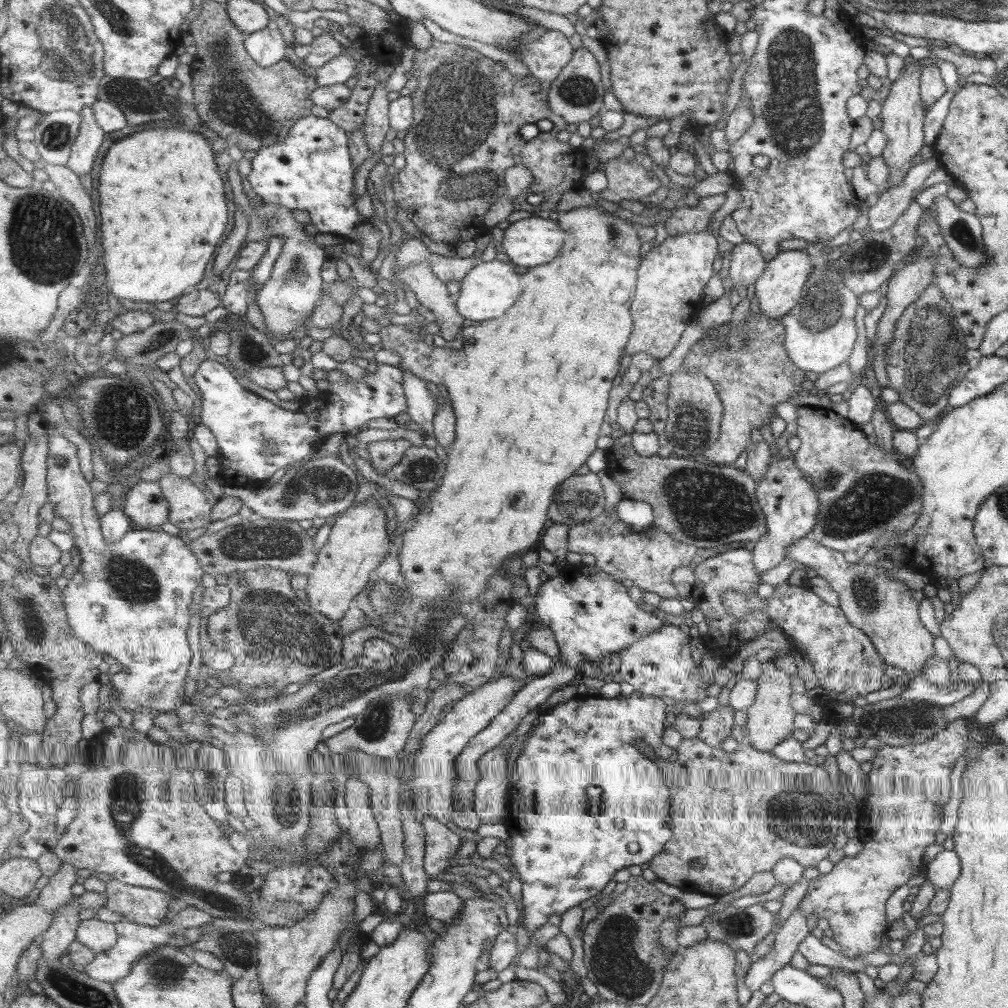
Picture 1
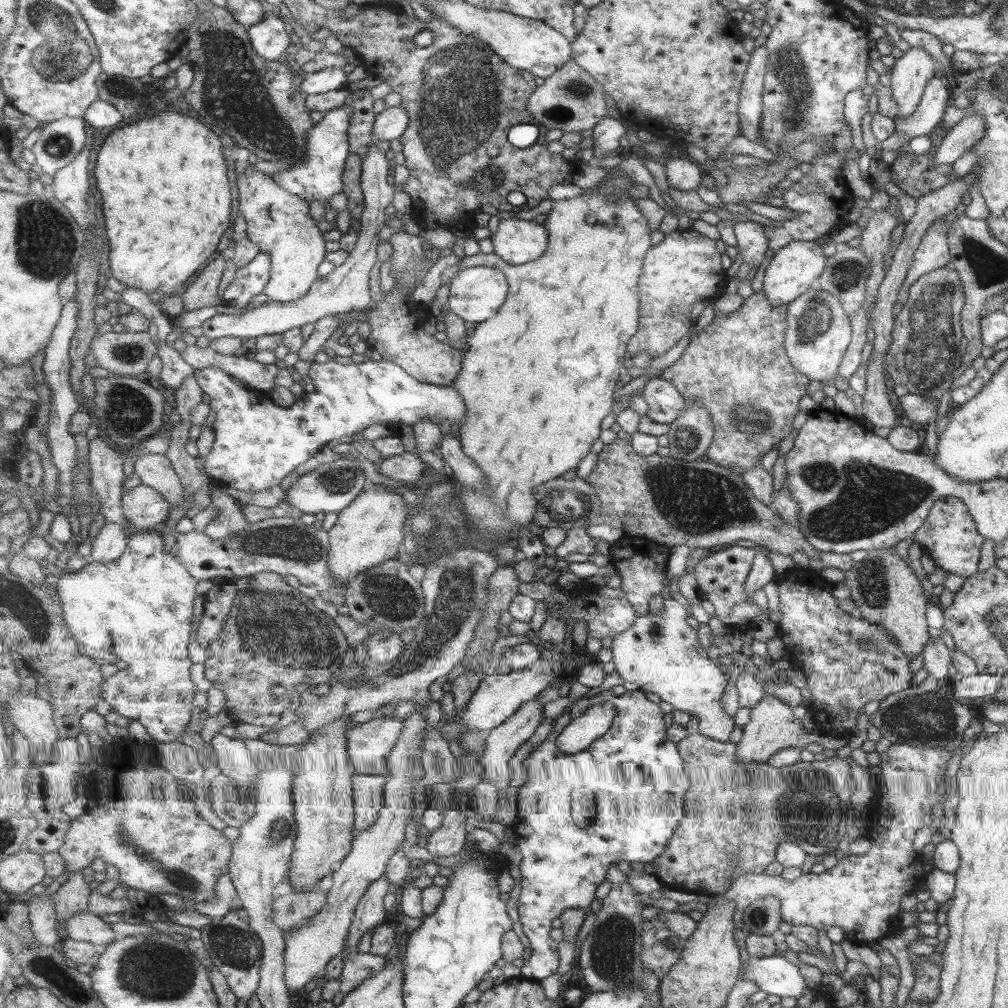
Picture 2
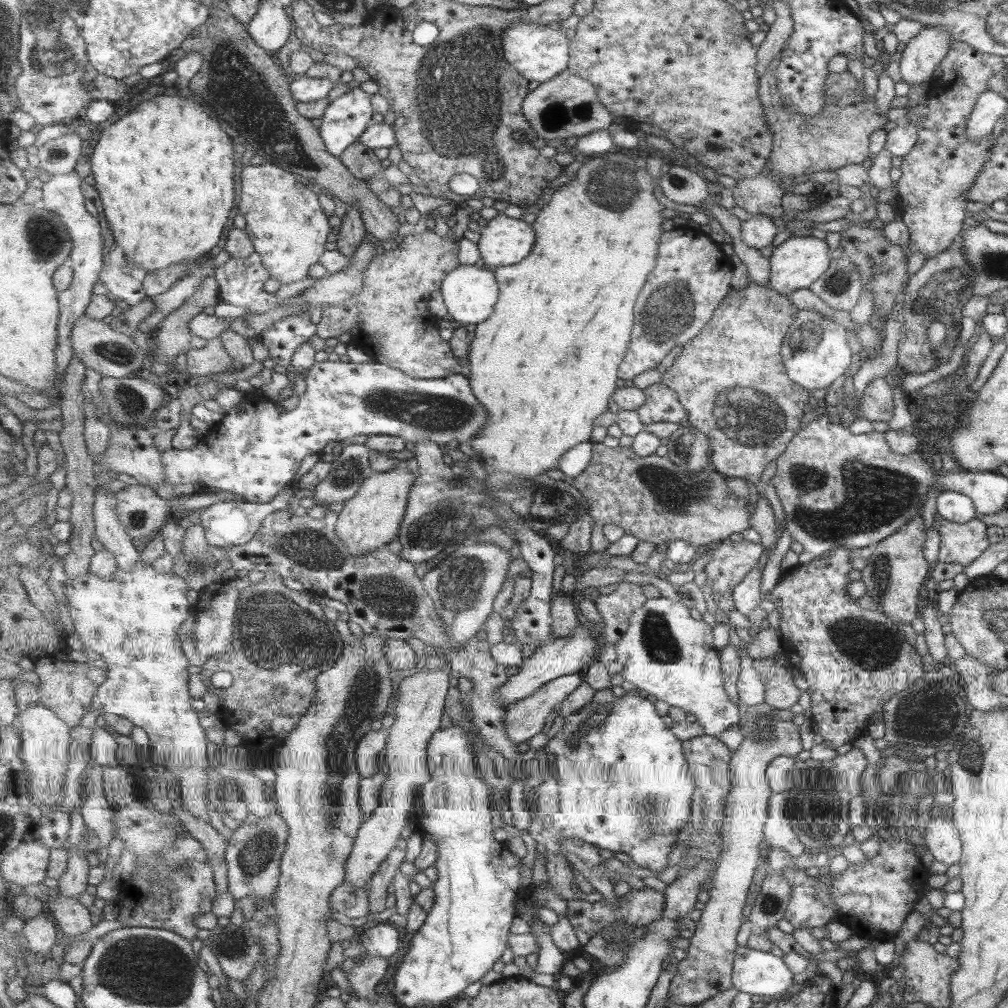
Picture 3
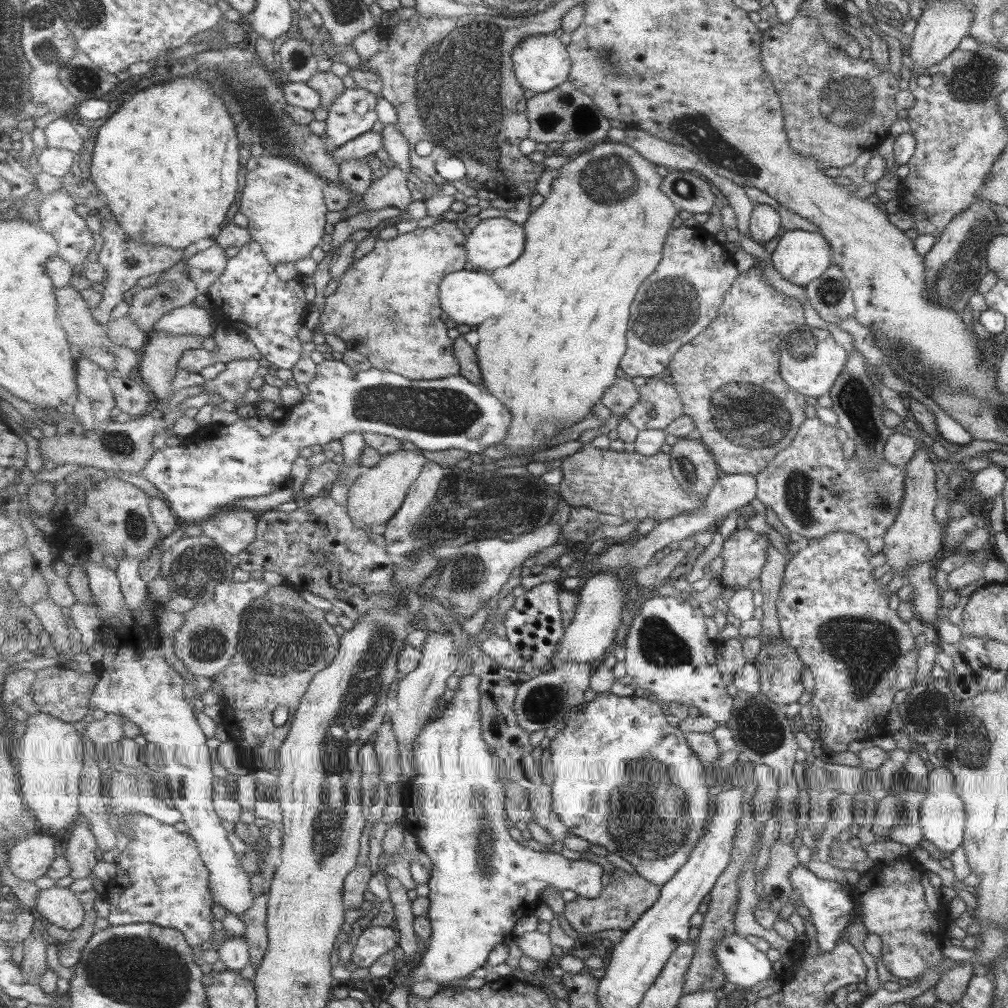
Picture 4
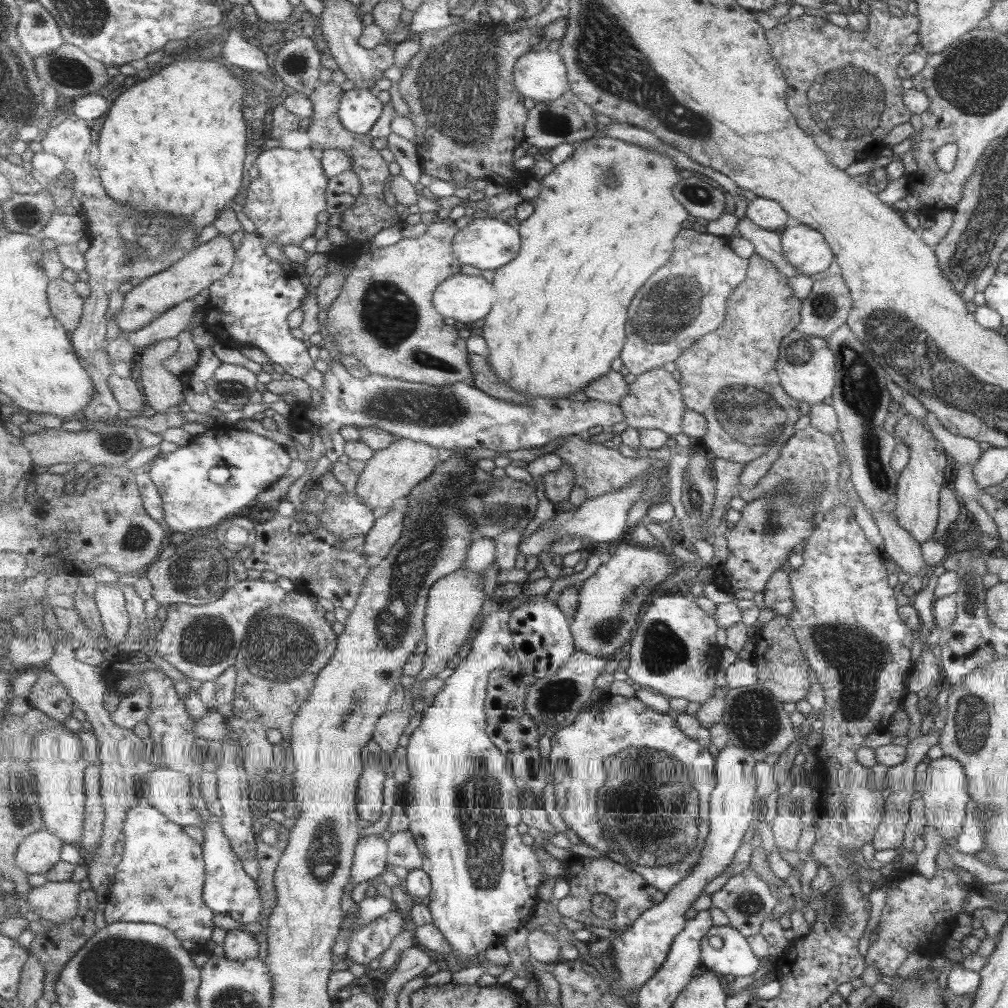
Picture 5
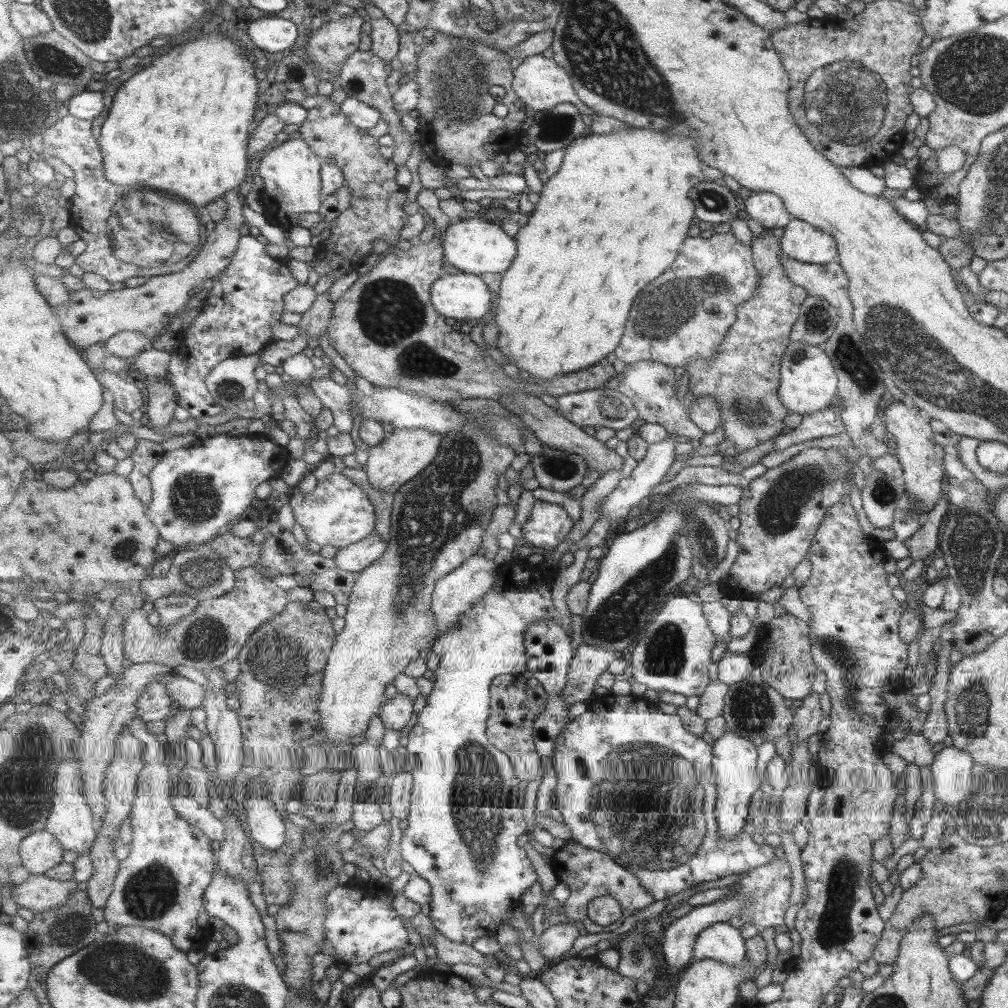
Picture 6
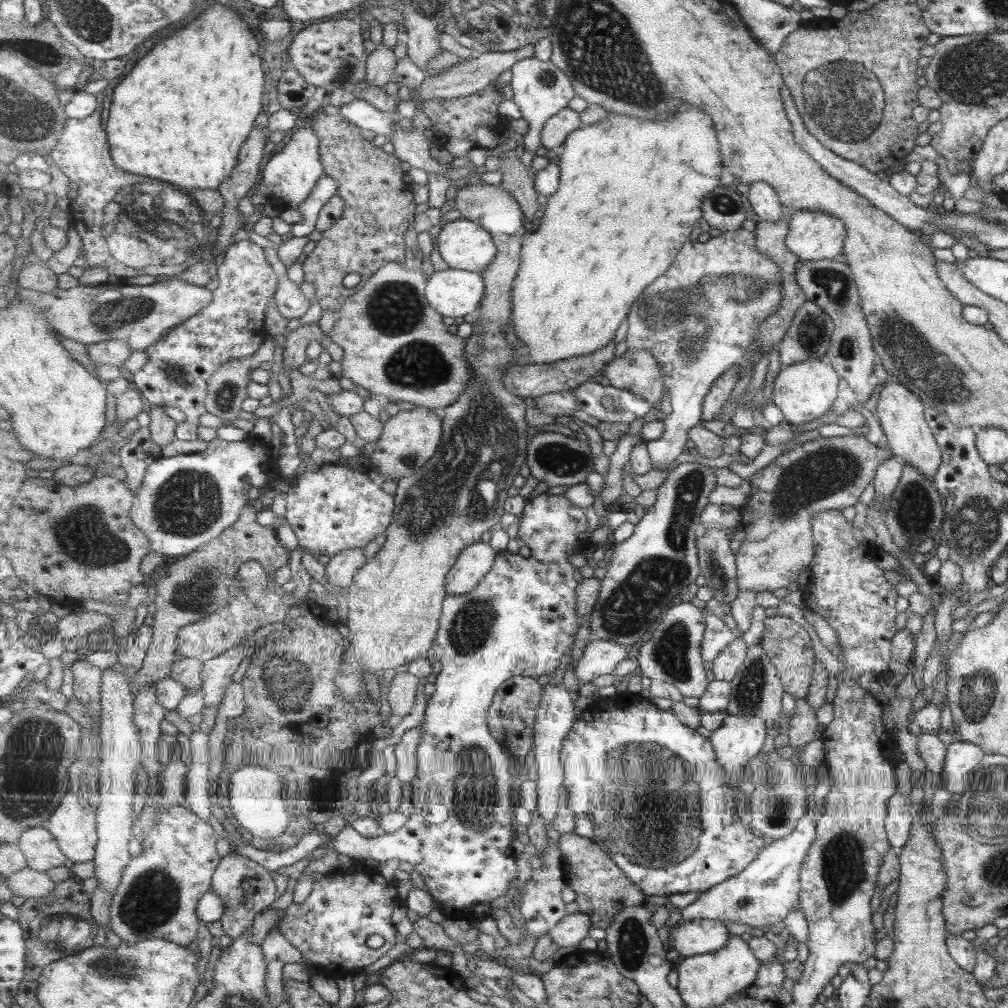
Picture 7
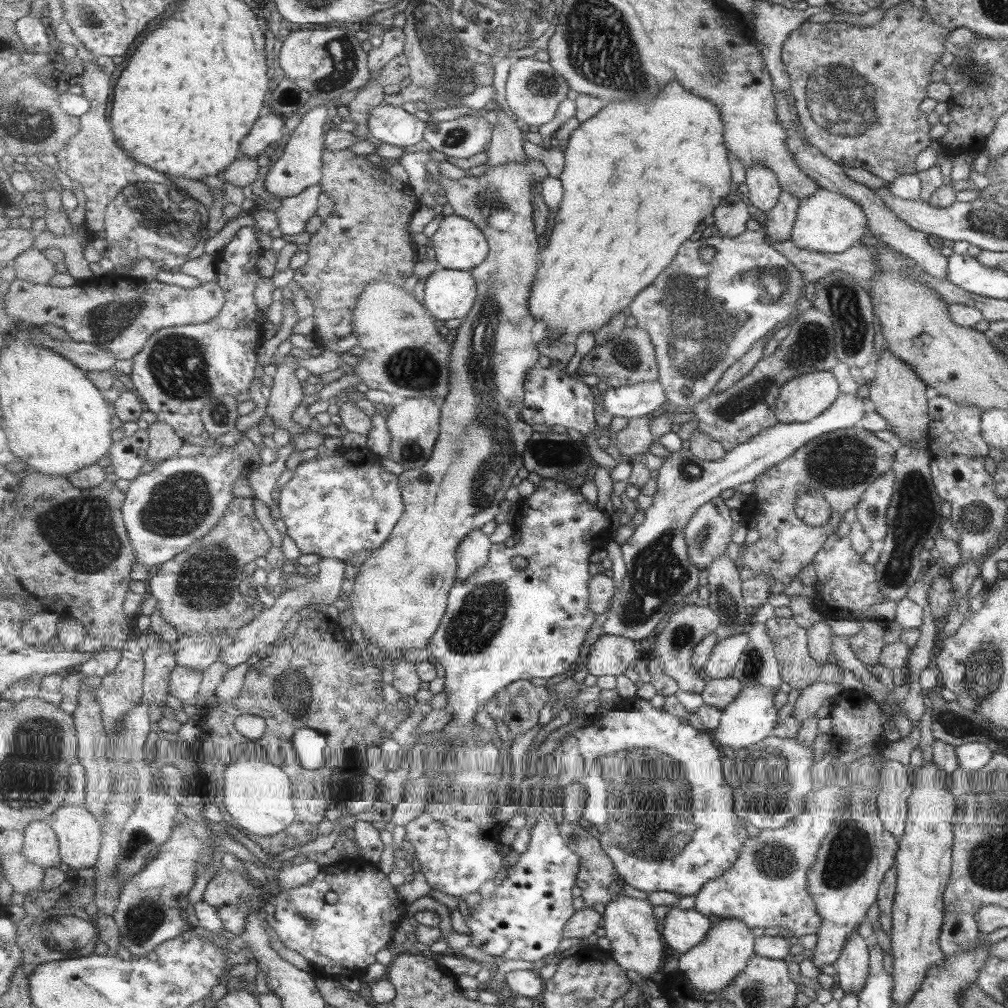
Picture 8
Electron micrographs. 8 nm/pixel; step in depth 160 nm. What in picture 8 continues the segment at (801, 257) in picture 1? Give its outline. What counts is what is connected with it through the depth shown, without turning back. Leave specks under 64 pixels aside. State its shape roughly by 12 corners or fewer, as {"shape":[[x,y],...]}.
{"shape":[[817,187],[800,200],[790,239],[837,254],[868,220],[853,199]]}

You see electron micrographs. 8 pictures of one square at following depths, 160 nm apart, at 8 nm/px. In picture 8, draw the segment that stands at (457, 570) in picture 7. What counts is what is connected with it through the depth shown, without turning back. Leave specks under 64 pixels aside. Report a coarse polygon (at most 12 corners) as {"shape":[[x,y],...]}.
{"shape":[[477,529],[458,548],[458,578],[484,567],[494,545]]}

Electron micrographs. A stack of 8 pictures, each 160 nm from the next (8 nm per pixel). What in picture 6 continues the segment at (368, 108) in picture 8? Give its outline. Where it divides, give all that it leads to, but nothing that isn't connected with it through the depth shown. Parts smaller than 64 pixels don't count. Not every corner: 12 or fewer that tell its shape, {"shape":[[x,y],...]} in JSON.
{"shape":[[371,19],[371,51],[385,62],[400,53],[399,28]]}

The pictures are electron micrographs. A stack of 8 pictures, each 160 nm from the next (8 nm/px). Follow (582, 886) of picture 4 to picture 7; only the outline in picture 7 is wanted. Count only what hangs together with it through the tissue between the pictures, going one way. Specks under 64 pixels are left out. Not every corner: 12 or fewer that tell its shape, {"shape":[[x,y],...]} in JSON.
{"shape":[[526,501],[524,558],[448,595],[414,812],[331,845],[410,863],[449,918],[517,880],[513,776],[488,712],[581,626],[589,530]]}

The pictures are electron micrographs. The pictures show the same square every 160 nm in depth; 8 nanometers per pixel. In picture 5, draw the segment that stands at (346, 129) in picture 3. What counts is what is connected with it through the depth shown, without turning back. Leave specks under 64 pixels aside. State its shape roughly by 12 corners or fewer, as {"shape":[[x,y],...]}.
{"shape":[[371,89],[344,94],[339,114],[347,130],[369,135],[384,105]]}

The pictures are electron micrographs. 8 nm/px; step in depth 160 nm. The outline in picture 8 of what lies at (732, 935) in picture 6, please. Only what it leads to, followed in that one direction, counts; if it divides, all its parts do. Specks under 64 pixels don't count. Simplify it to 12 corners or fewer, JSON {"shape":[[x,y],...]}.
{"shape":[[672,906],[664,940],[679,955],[702,943],[713,926],[695,908]]}

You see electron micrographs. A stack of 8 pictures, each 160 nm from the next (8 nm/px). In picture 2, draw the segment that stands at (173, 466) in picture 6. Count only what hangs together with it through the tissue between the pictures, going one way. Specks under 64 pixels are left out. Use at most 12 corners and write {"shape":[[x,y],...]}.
{"shape":[[381,359],[312,363],[314,391],[253,404],[218,366],[195,378],[217,417],[201,468],[225,486],[281,484],[330,440],[467,404]]}

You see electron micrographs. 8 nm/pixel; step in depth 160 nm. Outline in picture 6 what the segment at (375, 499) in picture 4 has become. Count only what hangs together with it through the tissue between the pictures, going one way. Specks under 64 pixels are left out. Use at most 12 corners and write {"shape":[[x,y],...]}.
{"shape":[[424,428],[390,429],[369,450],[368,488],[395,494],[442,445]]}

